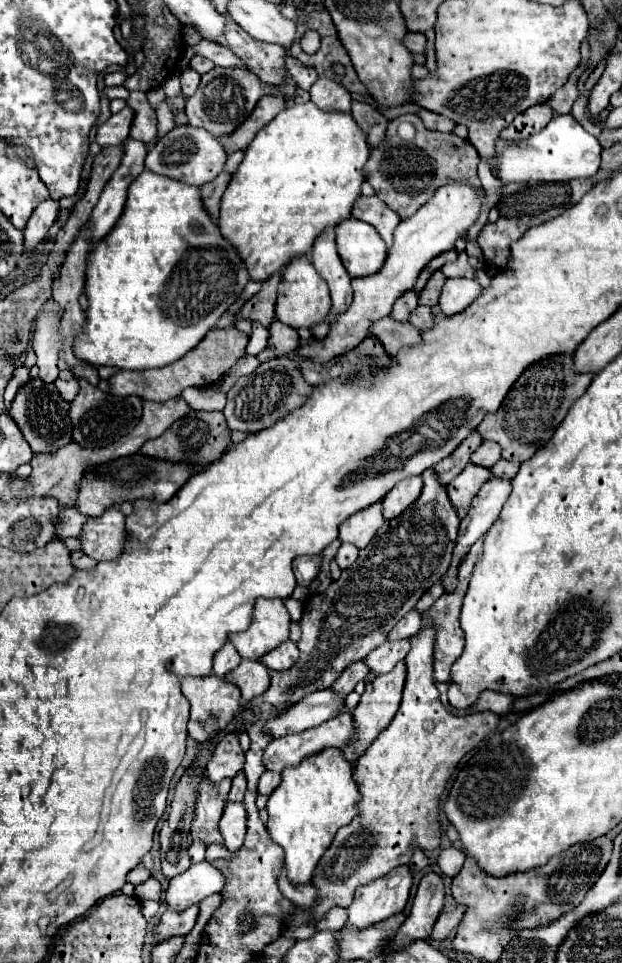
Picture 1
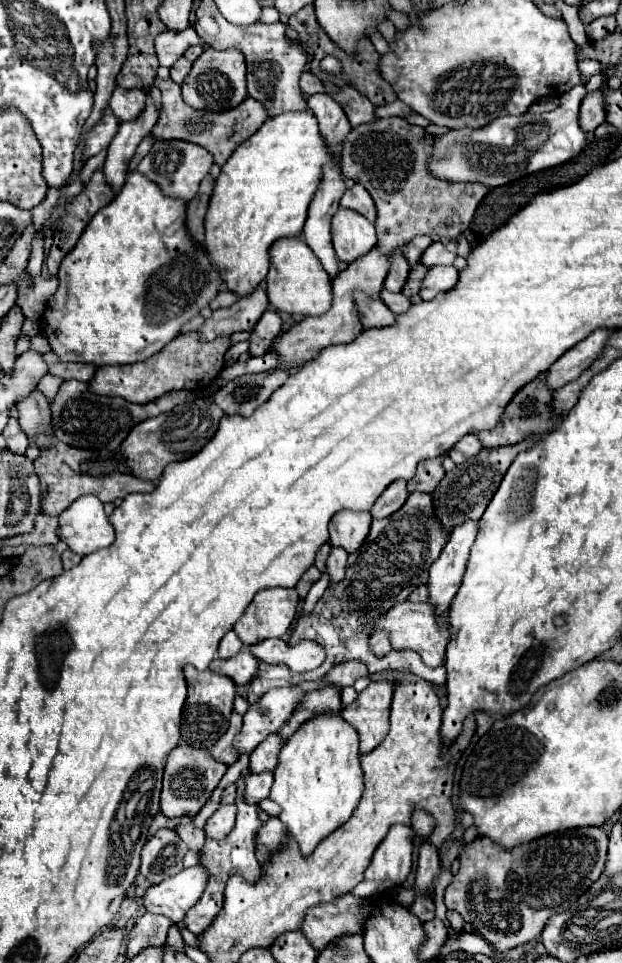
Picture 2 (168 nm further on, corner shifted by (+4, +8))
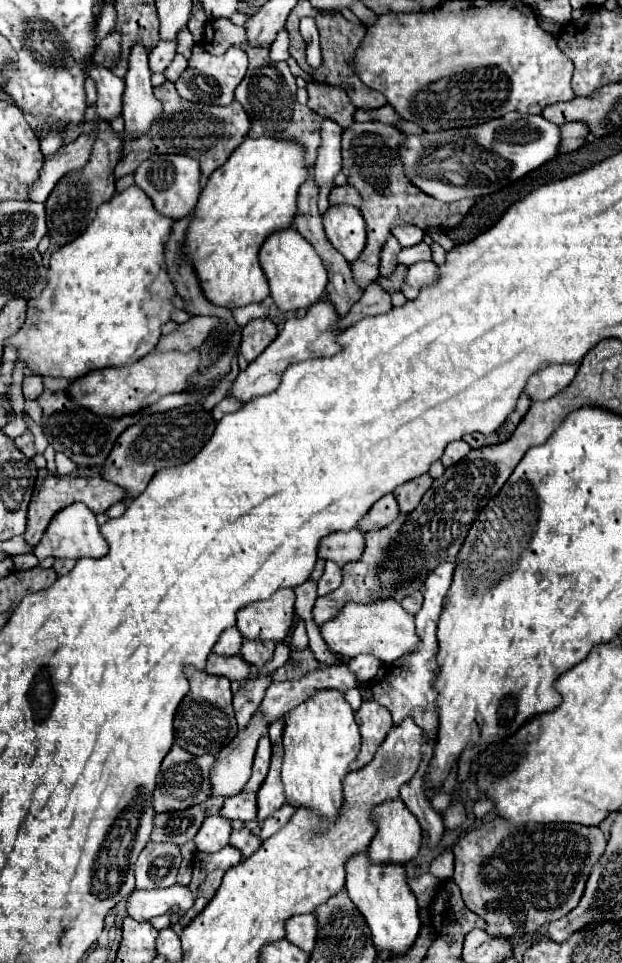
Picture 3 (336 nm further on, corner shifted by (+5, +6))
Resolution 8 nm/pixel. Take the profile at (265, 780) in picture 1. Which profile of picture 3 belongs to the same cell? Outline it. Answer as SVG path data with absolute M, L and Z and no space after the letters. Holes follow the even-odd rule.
M241 791L229 799L225 799L221 815L235 821L257 821L257 795L249 791Z

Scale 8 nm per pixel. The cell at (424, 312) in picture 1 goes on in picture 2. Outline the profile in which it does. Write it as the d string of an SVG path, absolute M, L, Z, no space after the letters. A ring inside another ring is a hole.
M382 289L380 291L380 299L386 303L386 307L390 309L390 311L394 311L396 315L398 313L406 313L408 309L410 309L410 299L406 297L406 295L402 295L402 293L390 293L390 291L386 291L386 289Z

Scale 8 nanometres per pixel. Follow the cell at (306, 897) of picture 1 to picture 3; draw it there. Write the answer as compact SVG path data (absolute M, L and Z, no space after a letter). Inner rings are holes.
M241 829L241 831L233 831L233 833L231 833L229 845L241 849L241 853L243 853L245 857L249 857L249 855L253 855L253 853L259 849L261 839L259 839L257 835L253 835L249 829Z

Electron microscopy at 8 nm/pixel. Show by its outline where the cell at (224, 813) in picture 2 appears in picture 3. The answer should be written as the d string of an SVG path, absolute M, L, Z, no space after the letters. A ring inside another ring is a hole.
M209 815L195 837L195 845L199 851L215 853L229 843L229 835L231 835L231 821L225 821L225 817L221 815Z

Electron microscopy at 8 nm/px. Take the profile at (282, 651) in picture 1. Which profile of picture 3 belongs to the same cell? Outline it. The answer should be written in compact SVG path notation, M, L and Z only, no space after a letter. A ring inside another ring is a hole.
M245 639L243 647L241 647L241 657L255 665L255 667L263 667L265 663L269 663L273 659L273 651L275 651L275 643L273 641L261 641L261 639Z

